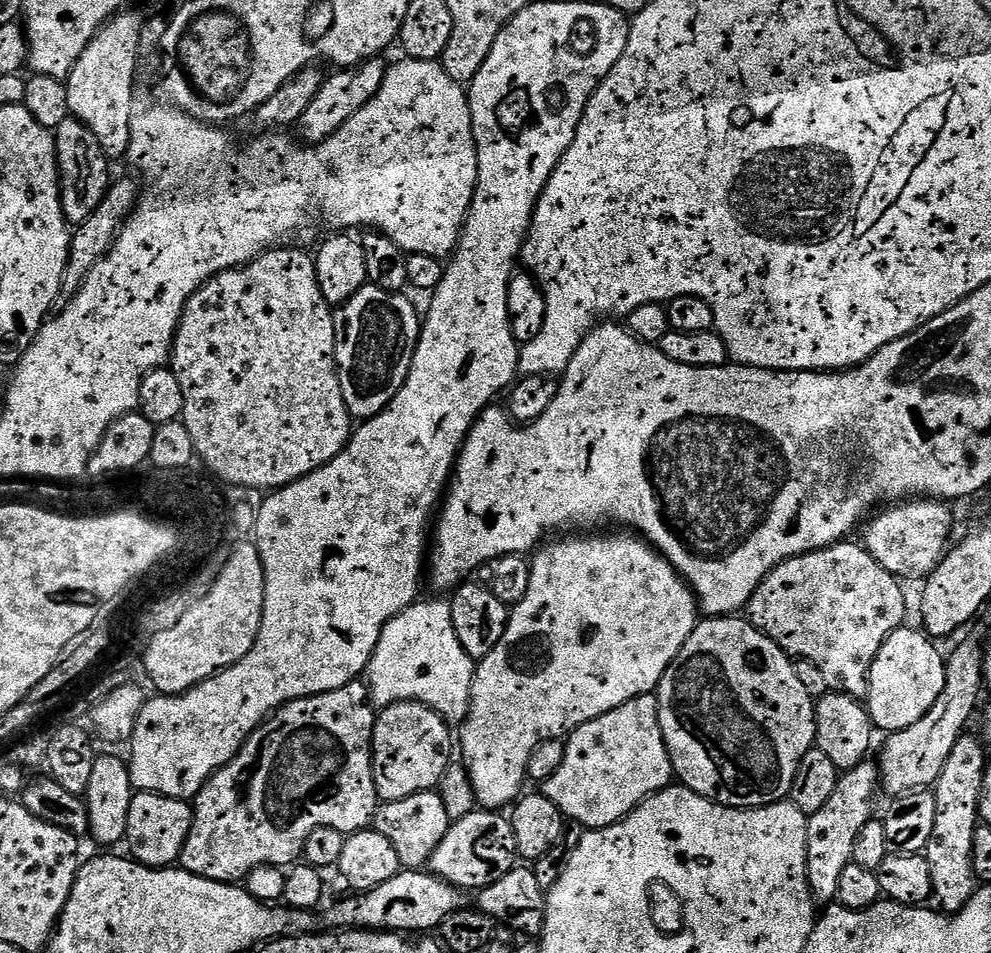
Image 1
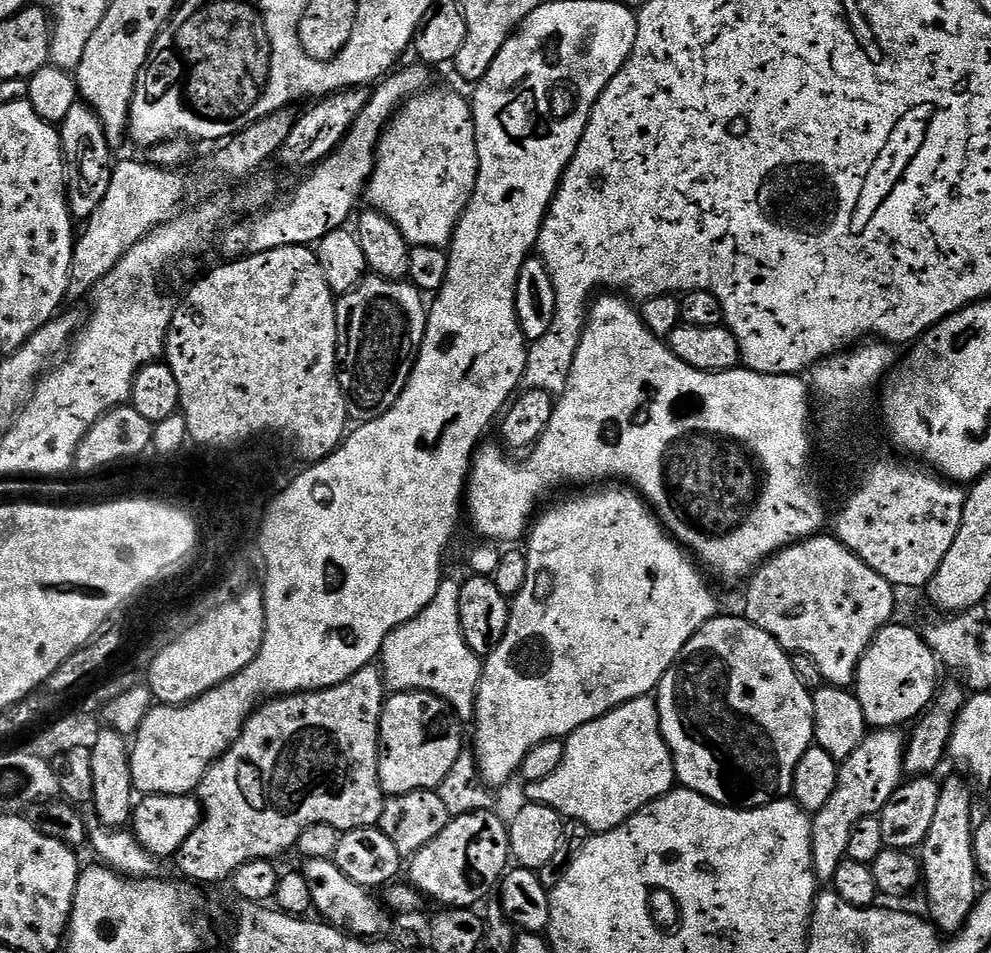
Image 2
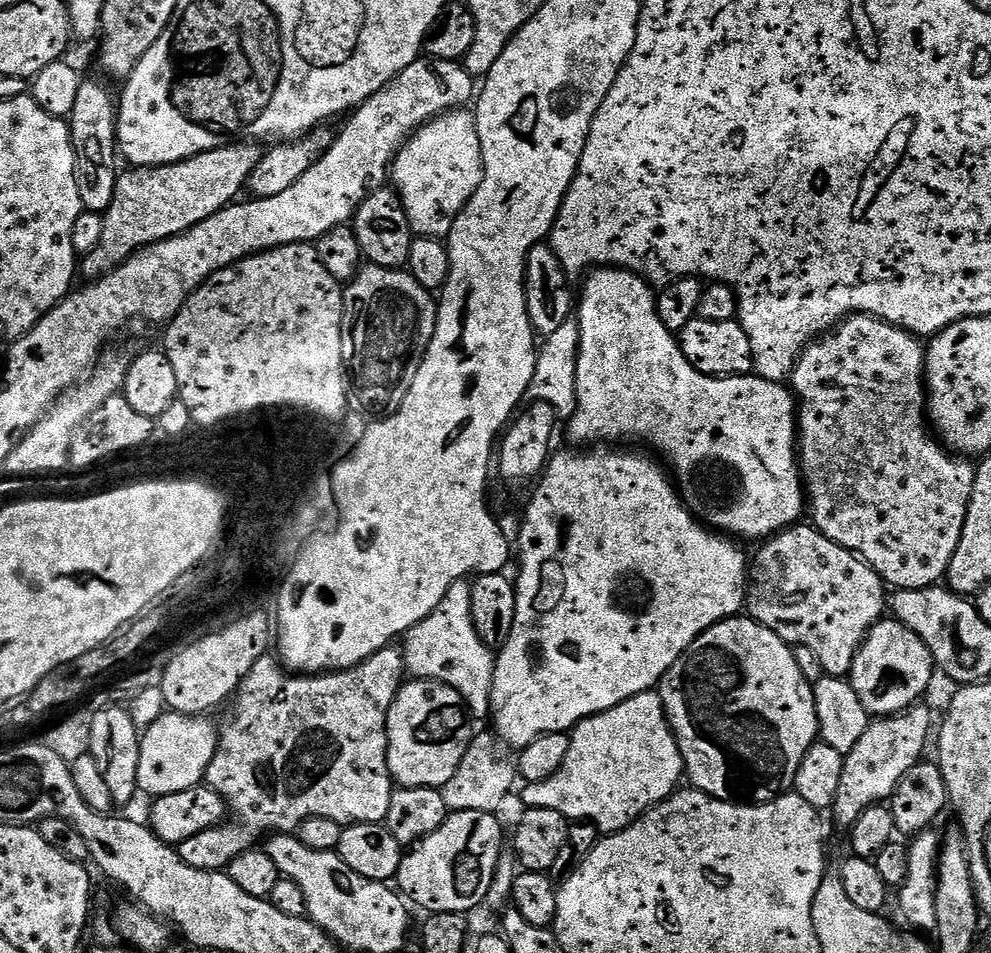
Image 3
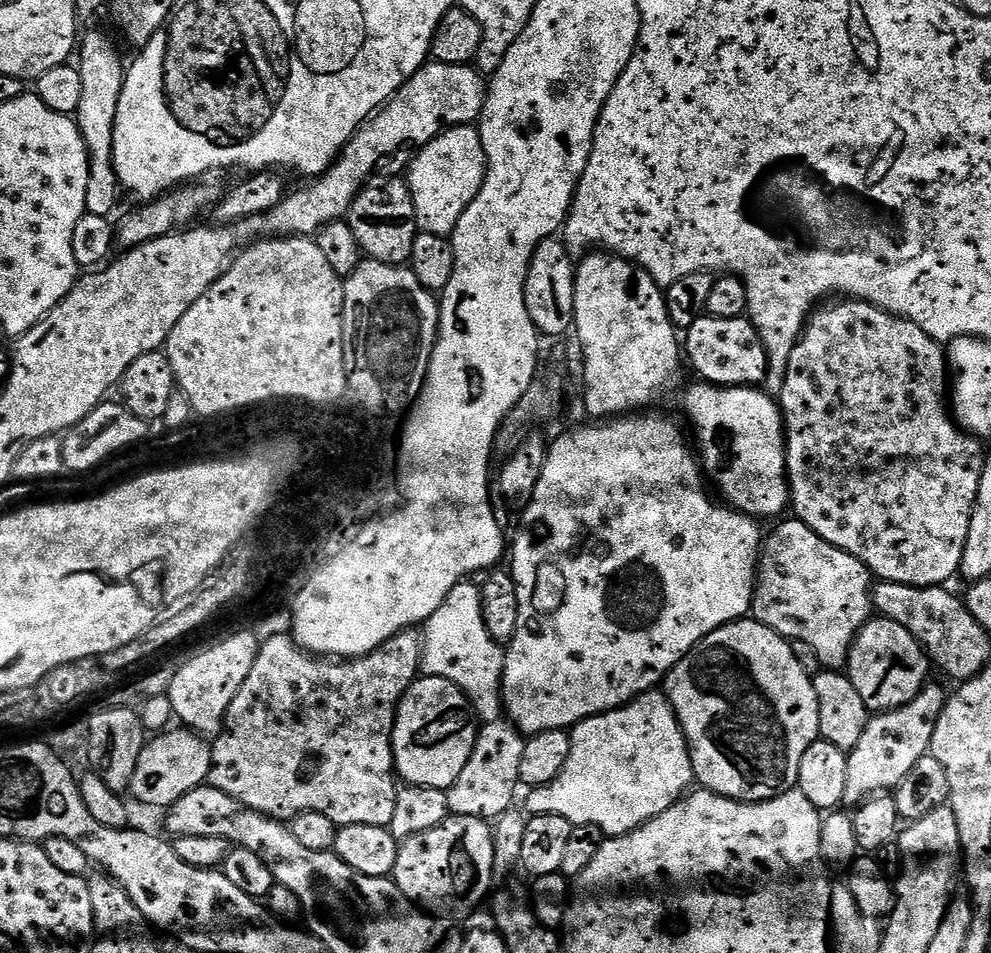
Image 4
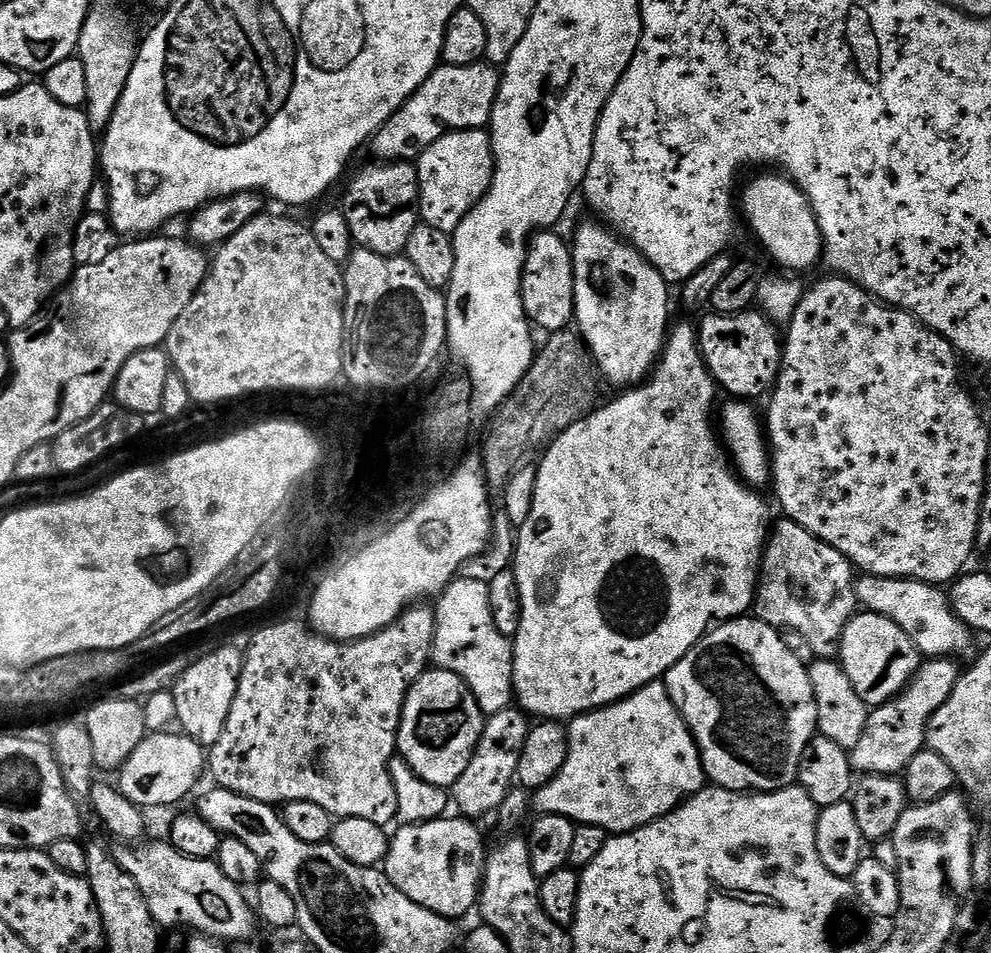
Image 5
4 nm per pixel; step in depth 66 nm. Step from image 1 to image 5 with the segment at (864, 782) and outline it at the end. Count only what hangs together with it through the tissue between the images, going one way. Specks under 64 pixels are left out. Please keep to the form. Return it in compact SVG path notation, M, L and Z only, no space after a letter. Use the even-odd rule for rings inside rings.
M928 658L912 676L908 687L885 704L877 704L869 711L866 730L858 746L850 749L852 767L857 773L869 776L894 776L903 773L914 754L925 751L928 723L932 715L950 698L959 682L962 668L952 658Z

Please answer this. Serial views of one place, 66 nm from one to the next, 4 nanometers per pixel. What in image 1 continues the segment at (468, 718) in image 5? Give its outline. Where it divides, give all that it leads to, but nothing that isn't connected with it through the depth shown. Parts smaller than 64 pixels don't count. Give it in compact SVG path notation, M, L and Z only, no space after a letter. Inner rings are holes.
M415 700L379 709L372 735L372 773L381 801L433 791L453 760L453 729L434 709L417 704Z

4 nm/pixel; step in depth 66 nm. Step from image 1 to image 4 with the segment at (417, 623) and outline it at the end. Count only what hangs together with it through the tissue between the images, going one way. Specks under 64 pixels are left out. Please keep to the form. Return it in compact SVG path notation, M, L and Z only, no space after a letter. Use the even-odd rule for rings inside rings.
M472 582L455 584L450 594L434 610L429 620L422 625L420 646L420 672L425 676L437 676L454 682L461 688L474 705L474 712L481 721L499 720L502 708L498 701L500 678L504 668L505 649L490 638L481 618L479 587Z

